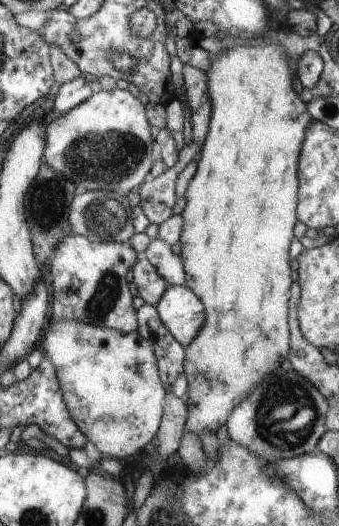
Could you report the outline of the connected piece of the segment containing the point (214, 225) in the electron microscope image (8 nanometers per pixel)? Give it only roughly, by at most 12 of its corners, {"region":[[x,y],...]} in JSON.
{"region":[[278,43],[230,47],[181,217],[186,432],[290,353],[299,160]]}

